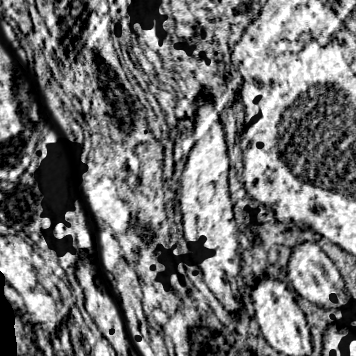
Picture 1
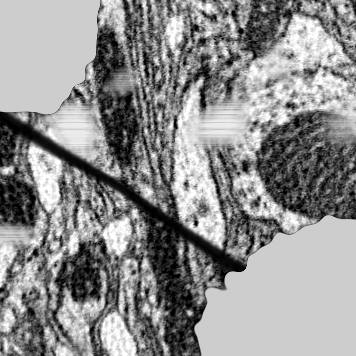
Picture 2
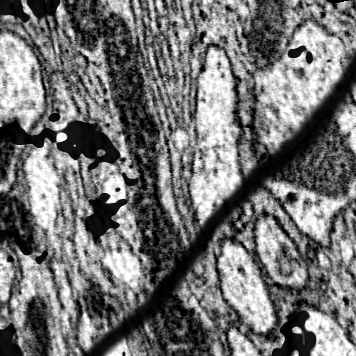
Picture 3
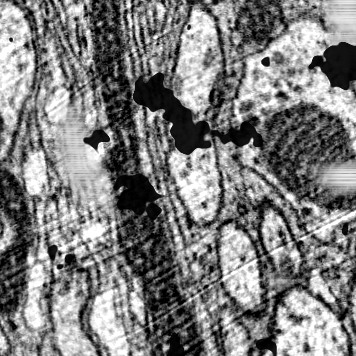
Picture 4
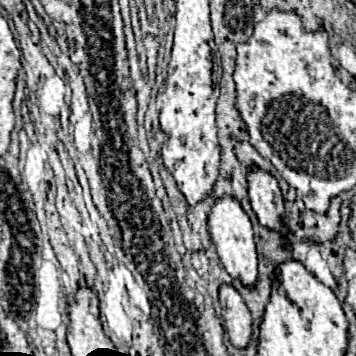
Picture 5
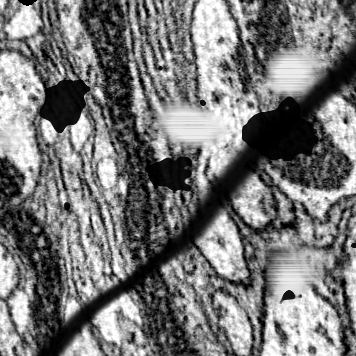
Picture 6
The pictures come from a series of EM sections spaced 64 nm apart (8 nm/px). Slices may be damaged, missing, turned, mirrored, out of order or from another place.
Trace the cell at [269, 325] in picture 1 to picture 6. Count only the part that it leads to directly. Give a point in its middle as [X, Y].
[214, 234]

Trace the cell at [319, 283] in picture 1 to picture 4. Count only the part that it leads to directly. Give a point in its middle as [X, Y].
[274, 231]

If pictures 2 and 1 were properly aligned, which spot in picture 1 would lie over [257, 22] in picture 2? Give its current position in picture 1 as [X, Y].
[245, 1]

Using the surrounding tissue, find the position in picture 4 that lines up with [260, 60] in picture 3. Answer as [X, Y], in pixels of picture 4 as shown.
[249, 37]

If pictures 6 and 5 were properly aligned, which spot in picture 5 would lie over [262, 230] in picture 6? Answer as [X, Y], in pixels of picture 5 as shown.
[269, 217]

